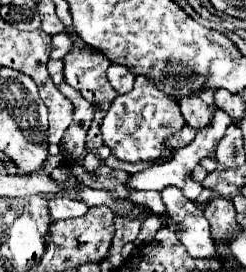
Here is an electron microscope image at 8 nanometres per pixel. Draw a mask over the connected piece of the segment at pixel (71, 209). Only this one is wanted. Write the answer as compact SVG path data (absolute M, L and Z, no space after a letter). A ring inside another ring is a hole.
M51 197L49 199L49 215L53 221L61 221L61 219L73 219L73 217L81 217L87 213L87 205L83 201L75 201L69 197Z

